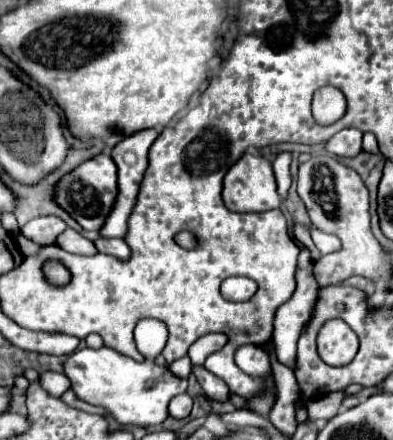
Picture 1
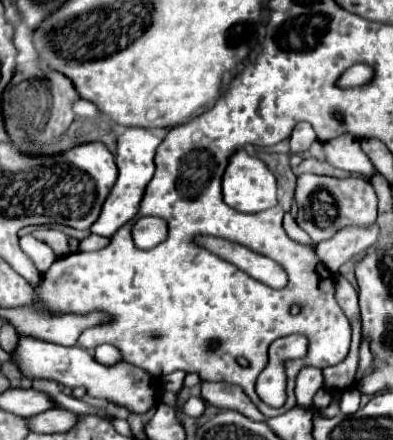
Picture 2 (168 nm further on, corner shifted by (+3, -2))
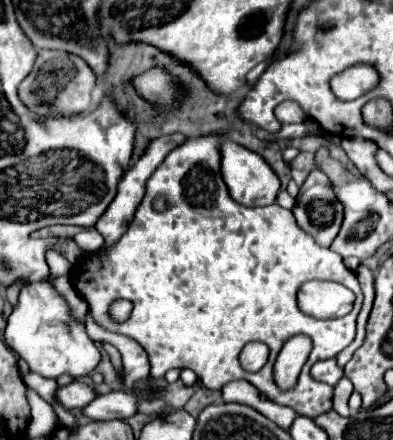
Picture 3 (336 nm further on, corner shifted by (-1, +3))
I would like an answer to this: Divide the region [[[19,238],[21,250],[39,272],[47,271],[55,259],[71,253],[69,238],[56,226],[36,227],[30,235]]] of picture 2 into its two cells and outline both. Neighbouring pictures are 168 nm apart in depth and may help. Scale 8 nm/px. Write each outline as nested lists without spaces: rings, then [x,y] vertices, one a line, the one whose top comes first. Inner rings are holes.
[[[56,226],[36,227],[36,230],[34,230],[31,235],[33,235],[37,241],[42,241],[42,243],[49,246],[57,258],[71,253],[71,251],[69,251],[69,238]]]
[[[30,234],[19,238],[21,250],[32,259],[39,272],[47,271],[50,264],[57,259],[54,251],[42,241],[37,241],[33,235]]]

